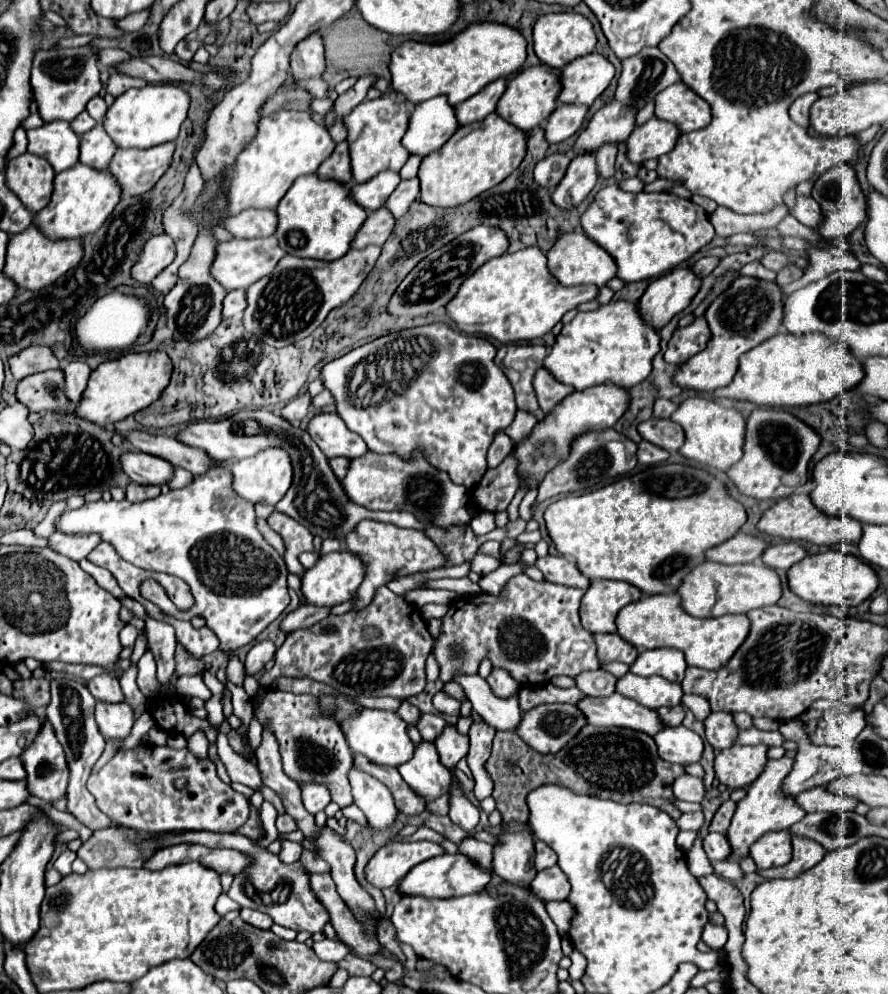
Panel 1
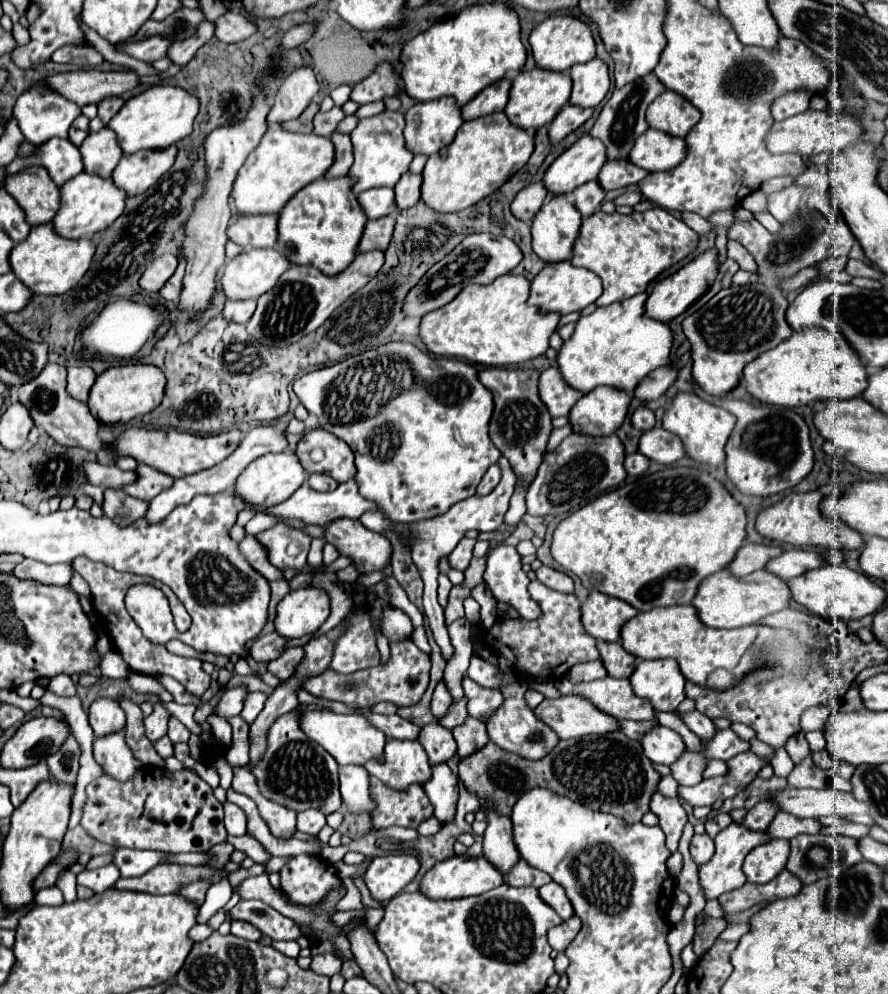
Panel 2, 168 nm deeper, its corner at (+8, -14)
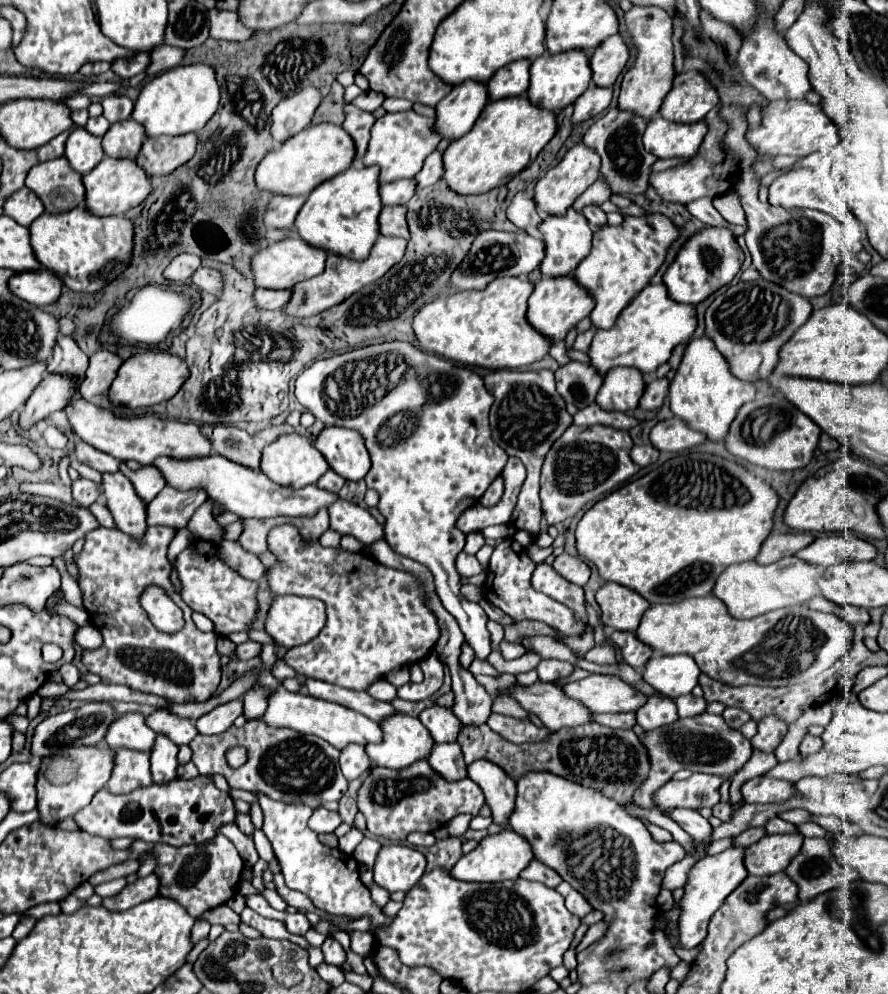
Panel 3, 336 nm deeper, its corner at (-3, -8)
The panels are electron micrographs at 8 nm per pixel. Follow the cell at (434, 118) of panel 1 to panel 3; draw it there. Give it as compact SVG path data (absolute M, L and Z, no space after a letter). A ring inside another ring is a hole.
M474 80L458 84L436 104L436 120L432 130L442 138L458 140L474 126L486 104L488 92L484 84L476 84Z

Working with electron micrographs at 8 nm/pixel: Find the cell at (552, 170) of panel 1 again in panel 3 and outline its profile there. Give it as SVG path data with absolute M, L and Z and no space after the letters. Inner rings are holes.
M520 192L514 198L514 202L506 210L506 216L510 222L514 222L522 230L532 230L542 222L540 214L536 212L536 202L532 200L532 194L528 192Z

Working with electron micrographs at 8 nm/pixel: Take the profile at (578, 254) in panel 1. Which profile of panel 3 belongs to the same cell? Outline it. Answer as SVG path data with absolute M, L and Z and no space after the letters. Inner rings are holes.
M572 274L562 276L562 278L542 278L530 300L528 300L528 322L538 328L542 334L546 334L548 338L552 338L552 342L560 340L566 336L566 332L576 326L584 316L588 316L594 308L594 300L588 294L588 290L584 290L584 286L580 286L576 282L576 278Z

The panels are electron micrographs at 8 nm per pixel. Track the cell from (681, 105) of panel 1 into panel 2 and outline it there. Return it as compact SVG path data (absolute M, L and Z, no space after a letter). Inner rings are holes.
M673 90L659 94L647 108L647 124L651 128L679 138L685 138L699 118L701 112L687 98Z

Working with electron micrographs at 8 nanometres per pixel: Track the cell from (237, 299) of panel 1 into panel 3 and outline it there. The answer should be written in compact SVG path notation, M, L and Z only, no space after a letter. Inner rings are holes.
M256 290L254 302L262 310L278 310L282 308L290 298L290 290Z

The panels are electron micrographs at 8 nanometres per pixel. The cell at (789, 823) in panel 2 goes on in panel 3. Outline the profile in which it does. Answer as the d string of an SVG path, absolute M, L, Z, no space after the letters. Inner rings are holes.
M774 816L774 818L768 820L768 824L766 824L766 832L768 832L768 834L792 834L792 832L798 832L798 828L796 828L796 824L786 822L786 820L782 820L780 816Z

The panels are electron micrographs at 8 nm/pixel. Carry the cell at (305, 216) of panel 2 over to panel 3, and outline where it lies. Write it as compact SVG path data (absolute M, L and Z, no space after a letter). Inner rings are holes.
M376 166L348 168L316 186L296 216L294 226L300 238L312 248L334 252L350 260L366 260L372 244L380 236L378 214L382 210L382 202L378 194L378 172L380 168Z

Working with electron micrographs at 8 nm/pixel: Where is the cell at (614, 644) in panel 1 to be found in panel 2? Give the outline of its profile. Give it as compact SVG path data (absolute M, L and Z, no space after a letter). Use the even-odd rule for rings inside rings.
M597 642L597 650L607 668L607 674L613 678L629 678L637 666L637 658L623 650L619 642Z

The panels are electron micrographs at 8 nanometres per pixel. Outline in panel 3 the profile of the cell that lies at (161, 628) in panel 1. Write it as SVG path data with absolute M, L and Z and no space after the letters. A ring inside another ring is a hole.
M162 732L156 734L156 744L150 752L150 764L152 764L152 780L156 782L168 782L176 778L176 760L178 746Z

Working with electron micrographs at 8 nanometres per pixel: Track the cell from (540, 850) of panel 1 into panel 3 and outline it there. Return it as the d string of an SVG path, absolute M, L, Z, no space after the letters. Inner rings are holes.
M532 860L532 862L524 868L524 872L520 872L520 878L524 878L524 880L534 880L534 882L542 882L542 884L546 884L548 888L556 888L556 886L562 882L562 878L558 876L556 870L544 866L542 862L536 862L536 860Z

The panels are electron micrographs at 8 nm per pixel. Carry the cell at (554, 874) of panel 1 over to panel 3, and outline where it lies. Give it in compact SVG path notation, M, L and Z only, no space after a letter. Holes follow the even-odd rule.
M562 882L556 890L566 898L566 908L568 908L574 916L582 918L582 916L586 916L588 912L592 912L592 906L590 906L590 904L584 900L584 896L580 896L568 882Z

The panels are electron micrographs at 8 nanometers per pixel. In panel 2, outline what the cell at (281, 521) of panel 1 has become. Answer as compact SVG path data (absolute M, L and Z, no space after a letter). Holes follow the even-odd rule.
M245 536L239 542L239 552L245 556L245 560L249 562L249 566L253 570L257 570L263 578L267 578L269 582L279 580L281 572L273 566L269 566L269 560L265 558L265 548L255 540L255 536Z

